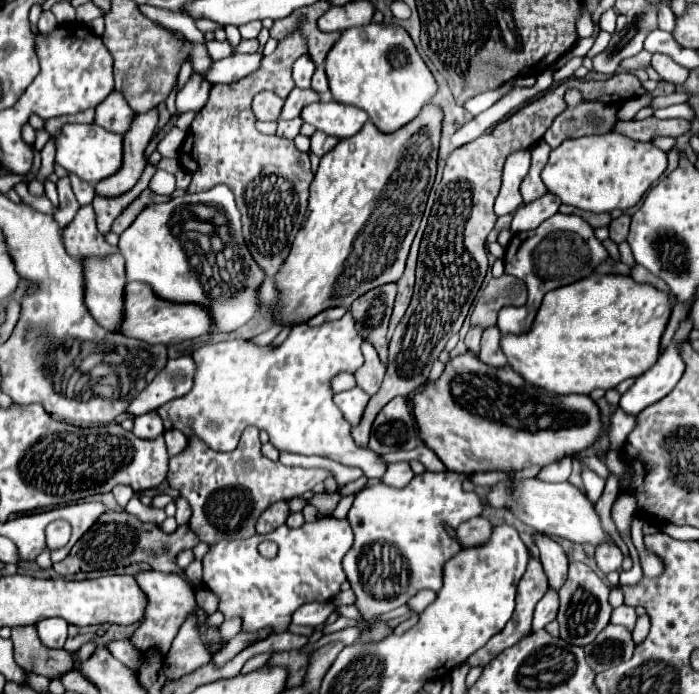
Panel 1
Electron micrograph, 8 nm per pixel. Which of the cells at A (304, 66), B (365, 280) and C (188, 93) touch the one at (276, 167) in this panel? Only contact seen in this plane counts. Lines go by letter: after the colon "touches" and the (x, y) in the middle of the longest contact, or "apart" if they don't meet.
A: touches (291, 69)
B: touches (292, 243)
C: touches (207, 100)

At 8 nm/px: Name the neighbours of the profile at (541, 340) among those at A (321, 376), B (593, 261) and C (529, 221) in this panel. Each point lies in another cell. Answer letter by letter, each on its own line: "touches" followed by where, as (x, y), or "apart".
A: apart
B: touches (541, 303)
C: apart

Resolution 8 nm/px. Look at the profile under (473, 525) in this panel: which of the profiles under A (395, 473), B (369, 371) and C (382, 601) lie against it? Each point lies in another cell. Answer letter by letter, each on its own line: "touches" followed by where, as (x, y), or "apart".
A: apart
B: apart
C: touches (466, 519)

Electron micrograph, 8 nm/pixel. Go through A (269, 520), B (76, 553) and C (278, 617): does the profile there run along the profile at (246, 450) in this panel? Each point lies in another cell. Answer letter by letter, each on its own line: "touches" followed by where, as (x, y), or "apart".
A: touches (264, 510)
B: touches (193, 532)
C: touches (232, 539)

